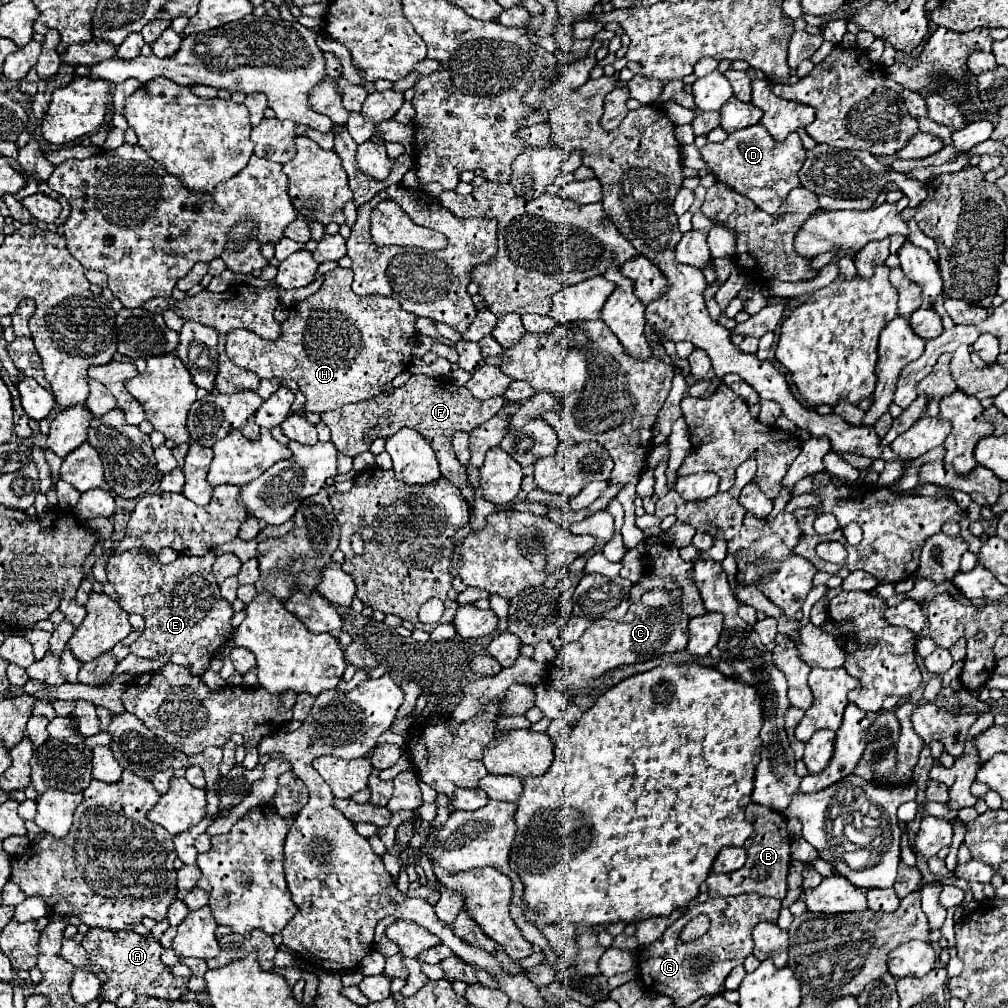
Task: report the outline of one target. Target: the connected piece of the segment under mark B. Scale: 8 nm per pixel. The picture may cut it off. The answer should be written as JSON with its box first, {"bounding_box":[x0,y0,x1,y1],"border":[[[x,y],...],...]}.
{"bounding_box":[706,803,790,899],"border":[[[750,803],[746,807],[746,819],[754,825],[752,839],[746,841],[748,859],[742,869],[734,873],[710,873],[706,879],[708,895],[712,898],[738,896],[742,893],[760,893],[766,897],[784,899],[786,897],[786,875],[790,867],[790,837],[786,829],[786,821],[782,815],[758,805]]]}

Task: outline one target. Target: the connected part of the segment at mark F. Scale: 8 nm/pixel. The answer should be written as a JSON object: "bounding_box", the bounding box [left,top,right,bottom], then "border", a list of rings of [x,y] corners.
{"bounding_box":[322,375,504,503],"border":[[[412,375],[406,385],[394,389],[390,395],[380,393],[378,397],[354,405],[346,405],[334,411],[322,413],[322,421],[332,431],[332,443],[336,449],[344,455],[356,457],[370,449],[372,441],[378,437],[392,437],[402,427],[416,429],[420,435],[424,435],[432,449],[436,451],[436,459],[440,463],[442,477],[446,477],[450,483],[460,487],[468,503],[474,503],[474,495],[470,493],[470,487],[466,485],[468,473],[464,467],[458,467],[456,455],[452,451],[452,435],[456,431],[470,433],[472,429],[480,427],[484,421],[488,421],[494,413],[498,413],[504,407],[504,397],[492,397],[492,399],[476,399],[466,387],[458,387],[452,383],[450,377],[428,377],[428,375]]]}

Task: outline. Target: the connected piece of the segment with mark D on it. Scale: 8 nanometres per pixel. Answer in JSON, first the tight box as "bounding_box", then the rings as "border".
{"bounding_box":[700,125,806,215],"border":[[[762,125],[734,131],[722,143],[708,141],[704,147],[700,147],[700,157],[718,181],[730,185],[736,193],[748,197],[758,209],[770,215],[774,215],[788,193],[800,185],[798,171],[804,163],[804,155],[806,149],[802,147],[798,133],[790,133],[786,141],[776,141]]]}

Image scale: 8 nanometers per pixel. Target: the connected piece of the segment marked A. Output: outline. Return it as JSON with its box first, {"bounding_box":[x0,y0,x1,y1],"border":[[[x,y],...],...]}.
{"bounding_box":[82,927,188,1001],"border":[[[92,927],[82,939],[82,947],[86,949],[90,961],[102,967],[110,981],[102,987],[106,1001],[116,1001],[126,989],[132,989],[136,995],[150,995],[160,999],[182,999],[188,991],[188,979],[172,975],[172,969],[160,961],[164,947],[152,935],[138,935],[130,929],[110,931],[102,927]]]}

